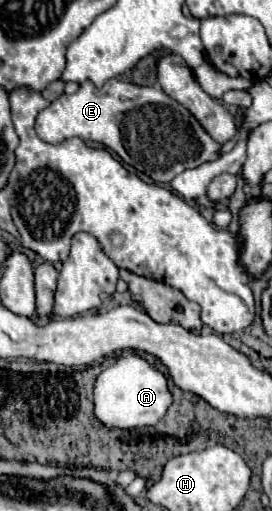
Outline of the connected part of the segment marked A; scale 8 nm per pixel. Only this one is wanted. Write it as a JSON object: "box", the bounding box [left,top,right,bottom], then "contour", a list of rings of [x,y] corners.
{"box":[95,350,171,430],"contour":[[[125,350],[119,356],[119,360],[113,366],[109,366],[107,370],[103,370],[95,380],[95,416],[105,428],[113,430],[113,428],[153,426],[165,416],[169,406],[171,406],[171,394],[167,390],[165,376],[161,372],[157,372],[155,368],[151,368],[151,364],[147,364],[143,358],[135,356],[133,350]]]}

